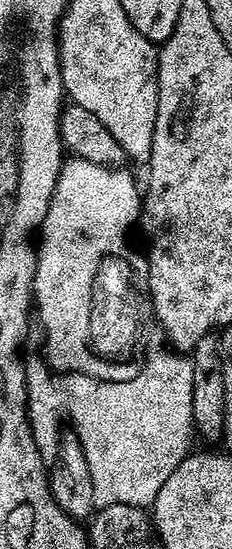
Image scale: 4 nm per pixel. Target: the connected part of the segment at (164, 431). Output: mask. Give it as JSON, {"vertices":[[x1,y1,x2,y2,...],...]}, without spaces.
{"vertices":[[172,348,167,349,154,351,145,362,142,362,137,375,132,380,126,380,125,382,107,382,104,379,95,379,94,376,53,372,52,368,41,355,40,357,32,356,29,359,28,357,25,359,24,375,27,382,28,420,32,424,32,435,36,437,36,442,40,445,41,451,55,451,58,446,58,435,61,433,60,417,63,414,68,414,69,420,72,421,73,427,71,426,71,429,74,431,76,437,79,438,82,448,86,452,86,462,90,464,90,476,94,484,94,500,97,507,109,506,110,504,130,504,131,506,139,506,141,508,151,507,152,502,158,496,158,492,162,489,162,484,166,484,170,472,174,472,174,468,178,468,178,464,182,464,182,460,188,457,190,451,193,449,194,368,192,367,192,360,187,353,177,352]]}

